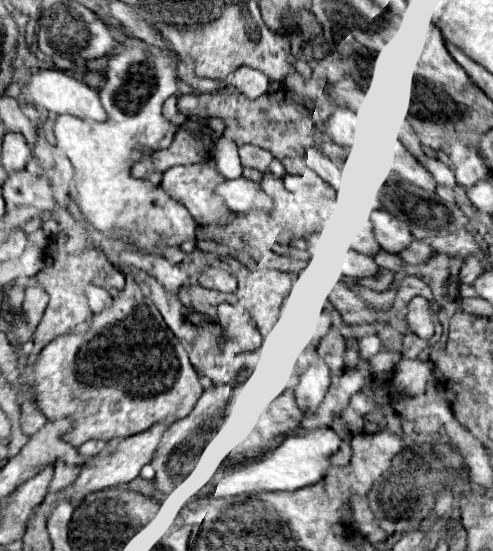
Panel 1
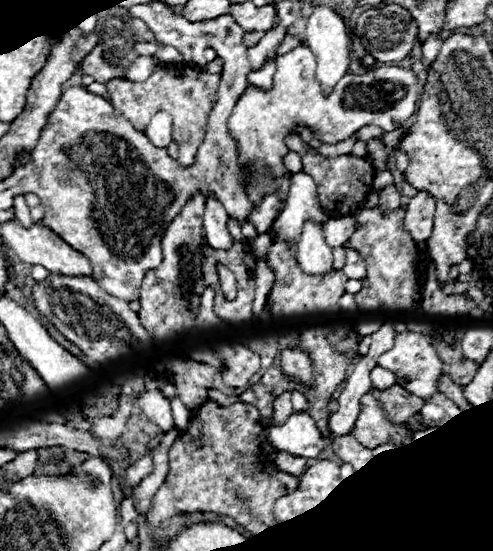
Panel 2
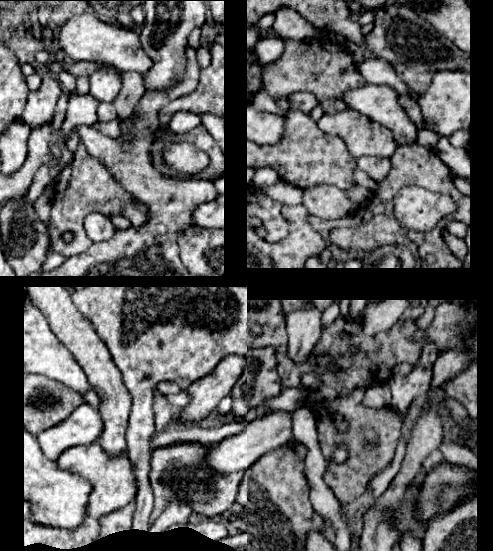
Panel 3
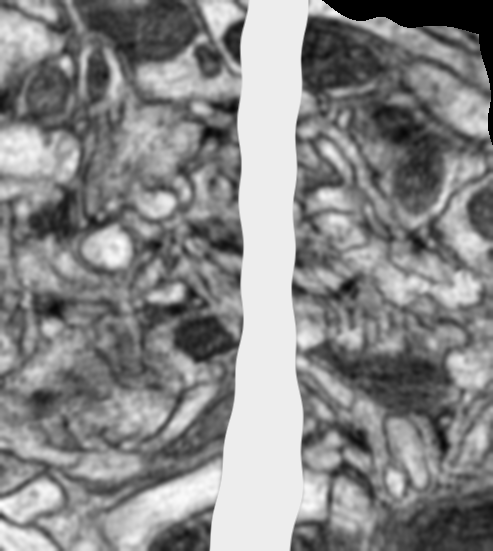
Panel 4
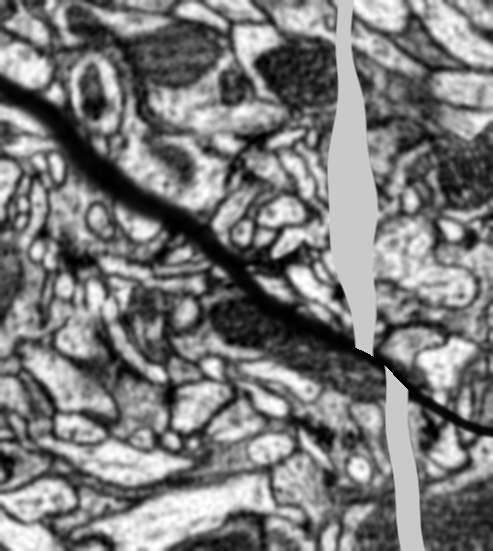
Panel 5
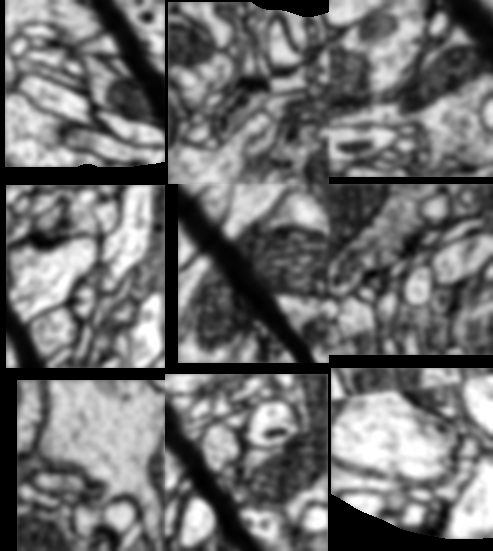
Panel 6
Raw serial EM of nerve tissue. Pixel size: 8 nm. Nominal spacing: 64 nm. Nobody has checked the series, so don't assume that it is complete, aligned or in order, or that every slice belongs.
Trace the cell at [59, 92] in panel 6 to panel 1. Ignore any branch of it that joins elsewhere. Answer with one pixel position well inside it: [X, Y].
[17, 150]

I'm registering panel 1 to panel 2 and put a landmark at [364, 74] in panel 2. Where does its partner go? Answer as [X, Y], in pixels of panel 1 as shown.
[108, 79]

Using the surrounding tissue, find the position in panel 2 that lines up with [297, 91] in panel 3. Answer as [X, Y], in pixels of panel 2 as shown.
[360, 259]

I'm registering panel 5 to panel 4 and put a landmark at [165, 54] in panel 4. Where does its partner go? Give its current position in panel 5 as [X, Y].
[180, 79]

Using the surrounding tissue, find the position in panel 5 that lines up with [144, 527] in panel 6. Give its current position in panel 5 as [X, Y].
[431, 477]

